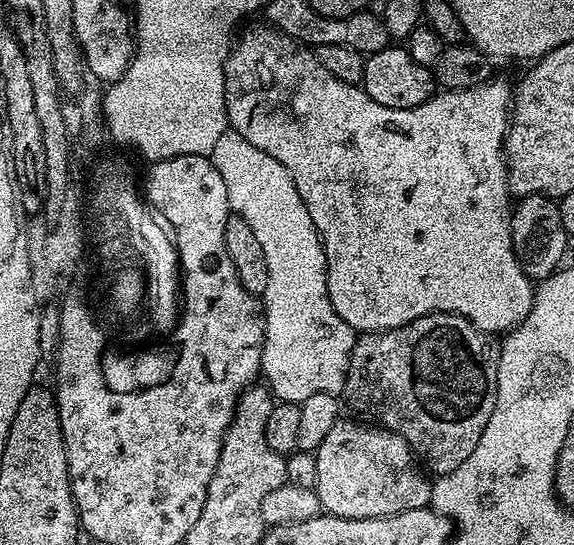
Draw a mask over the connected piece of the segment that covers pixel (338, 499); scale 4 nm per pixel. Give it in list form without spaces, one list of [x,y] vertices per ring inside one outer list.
[[[340,419],[314,450],[319,464],[314,490],[322,498],[322,508],[329,511],[330,516],[353,519],[388,517],[410,509],[428,508],[432,482],[405,439],[392,429],[359,421]]]

